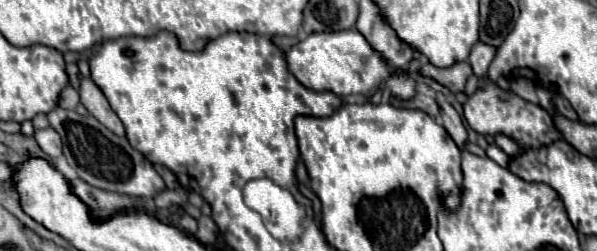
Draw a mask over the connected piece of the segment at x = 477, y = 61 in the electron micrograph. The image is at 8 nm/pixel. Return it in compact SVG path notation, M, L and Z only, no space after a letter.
M475 43L473 49L471 49L471 55L469 55L469 65L471 65L473 73L477 77L483 77L487 73L487 69L489 69L493 57L495 57L493 47L485 47L483 43Z

